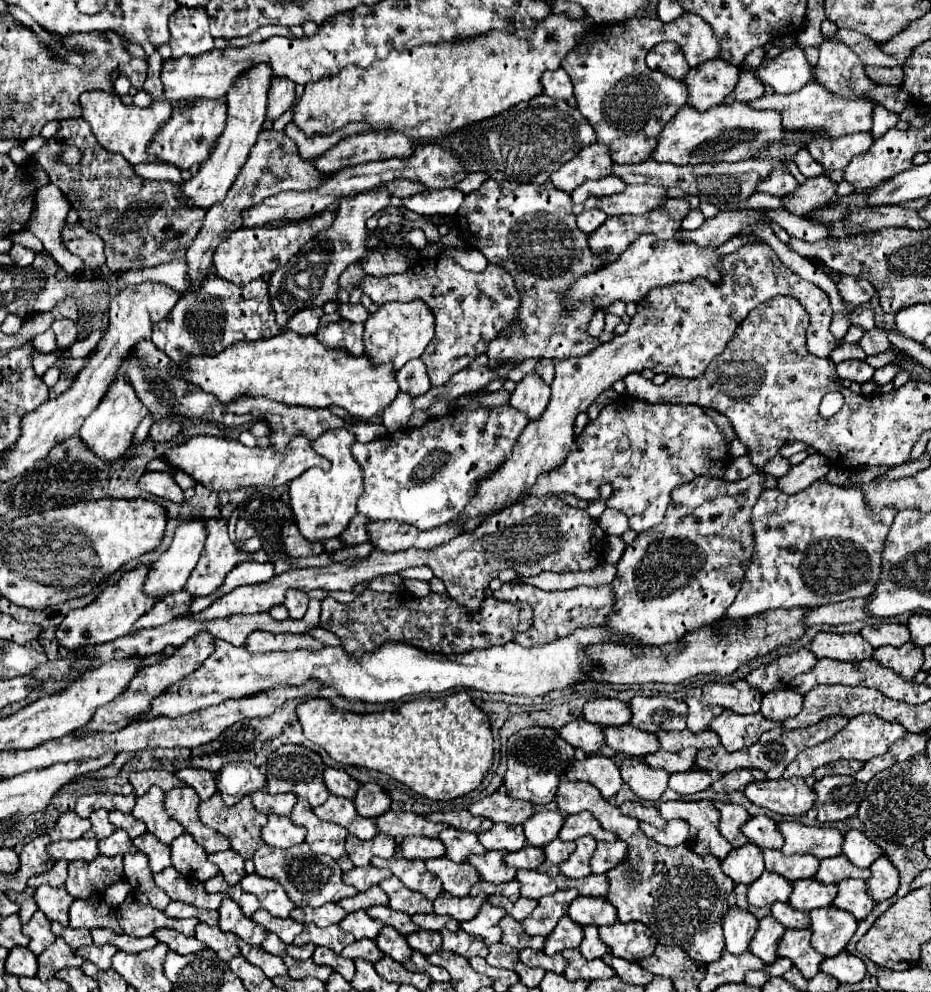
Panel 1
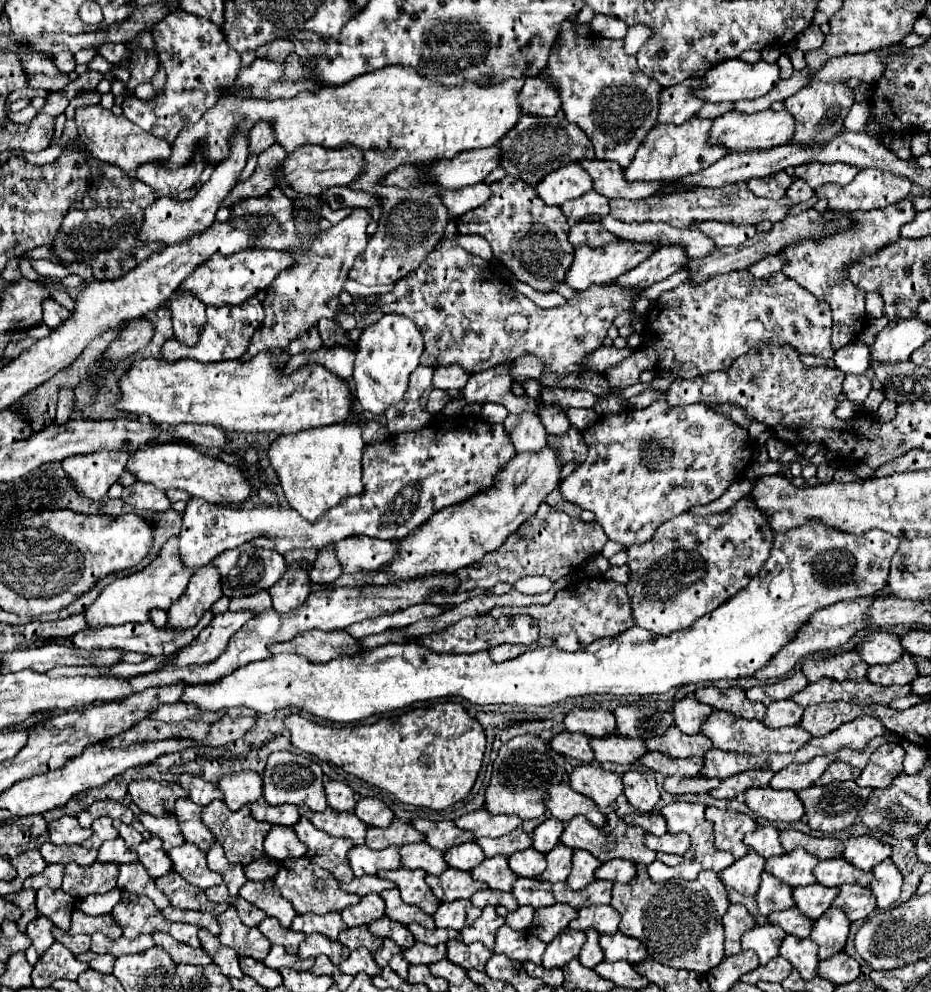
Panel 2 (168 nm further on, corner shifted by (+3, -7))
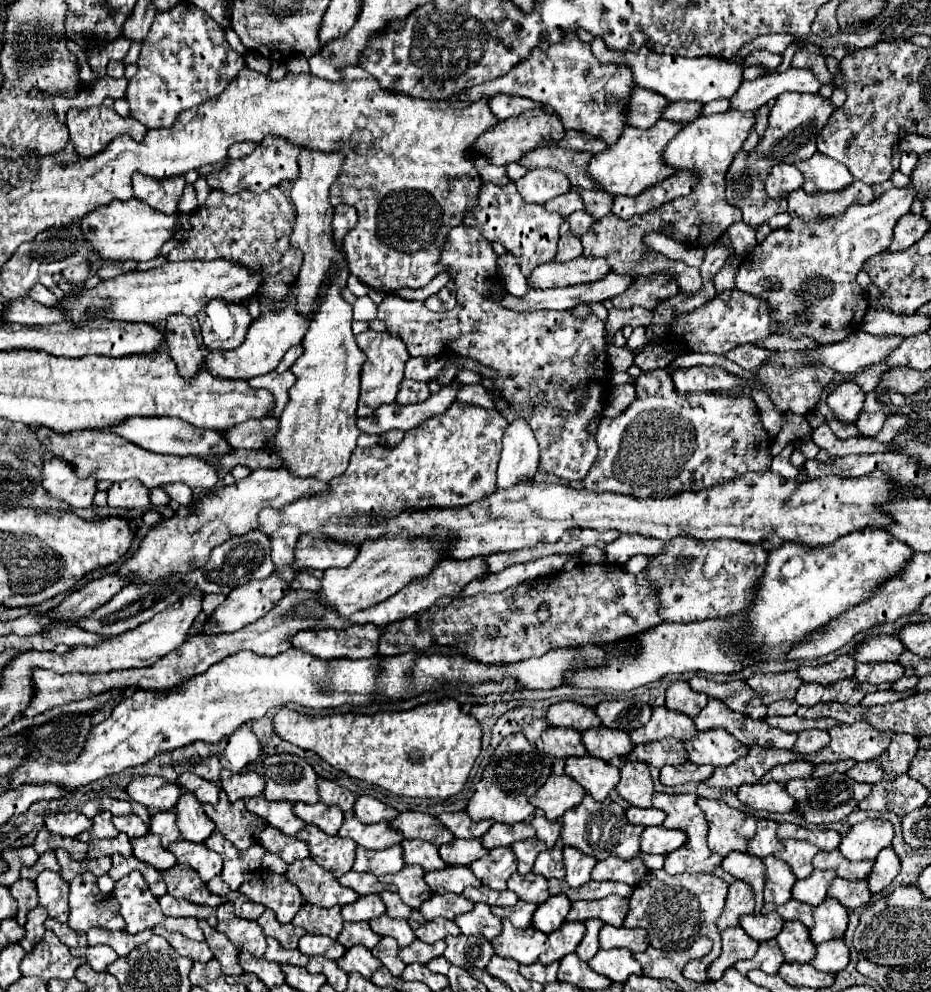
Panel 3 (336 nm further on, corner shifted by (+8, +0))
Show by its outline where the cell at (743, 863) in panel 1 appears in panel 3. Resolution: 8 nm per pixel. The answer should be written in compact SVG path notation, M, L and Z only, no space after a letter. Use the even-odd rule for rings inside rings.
M733 852L729 856L723 858L721 868L731 874L733 878L745 880L747 884L751 884L753 892L755 892L755 912L759 914L759 910L763 908L763 888L765 888L765 864L759 858L753 858L751 854L741 854L741 852Z

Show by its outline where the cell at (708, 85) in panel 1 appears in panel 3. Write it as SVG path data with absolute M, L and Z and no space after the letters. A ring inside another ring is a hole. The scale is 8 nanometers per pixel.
M633 90L627 104L627 126L649 128L661 118L661 110L665 110L669 102L657 98L657 94L649 94L649 90Z

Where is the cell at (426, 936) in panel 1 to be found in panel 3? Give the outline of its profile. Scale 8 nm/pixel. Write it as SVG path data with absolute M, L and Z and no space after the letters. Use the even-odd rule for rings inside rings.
M415 940L413 944L409 944L407 948L401 948L399 952L399 958L405 962L405 964L413 964L413 962L419 962L419 964L429 964L433 958L441 956L445 952L445 942L439 940L435 944L425 944L421 940Z

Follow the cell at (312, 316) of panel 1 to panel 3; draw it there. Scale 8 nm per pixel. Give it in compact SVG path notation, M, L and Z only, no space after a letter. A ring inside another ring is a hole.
M297 344L297 346L293 346L293 348L289 348L289 350L285 352L283 360L281 360L275 371L283 373L287 370L287 368L291 368L291 364L299 358L299 354L301 354L301 346L299 346L299 344Z

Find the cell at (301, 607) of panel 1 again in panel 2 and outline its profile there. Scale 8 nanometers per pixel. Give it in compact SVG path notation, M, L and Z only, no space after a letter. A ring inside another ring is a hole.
M298 563L290 565L290 569L282 575L282 581L276 581L268 593L272 595L274 609L278 613L288 613L298 609L310 595L310 579L308 573L298 567Z

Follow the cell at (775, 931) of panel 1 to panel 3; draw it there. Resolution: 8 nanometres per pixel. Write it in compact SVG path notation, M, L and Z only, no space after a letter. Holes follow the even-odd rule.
M769 912L769 914L747 914L747 916L741 916L741 918L739 918L741 928L743 928L751 938L755 938L757 942L775 938L775 936L781 932L783 922L785 922L785 920L783 920L777 912Z

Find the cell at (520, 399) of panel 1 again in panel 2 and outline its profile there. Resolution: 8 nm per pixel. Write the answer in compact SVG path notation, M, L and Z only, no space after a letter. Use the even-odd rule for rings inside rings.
M522 411L520 415L508 415L504 427L518 453L538 451L546 445L546 429L538 411Z

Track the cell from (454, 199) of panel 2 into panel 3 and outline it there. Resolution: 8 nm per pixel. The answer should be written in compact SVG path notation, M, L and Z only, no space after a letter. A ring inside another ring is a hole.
M481 158L477 164L479 164L477 168L481 170L481 178L485 178L485 182L495 182L495 184L499 184L499 186L505 186L505 184L511 182L511 178L507 176L507 170L505 170L505 168L493 166L493 164L489 164L485 158Z

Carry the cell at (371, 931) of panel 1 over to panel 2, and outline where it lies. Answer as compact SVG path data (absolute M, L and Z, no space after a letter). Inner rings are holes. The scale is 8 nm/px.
M360 925L360 927L354 927L354 929L344 929L340 935L338 935L338 941L342 945L346 945L348 949L358 949L358 947L366 947L370 949L372 953L378 949L378 945L382 943L382 939L376 939L374 935L368 933L368 927L366 925Z

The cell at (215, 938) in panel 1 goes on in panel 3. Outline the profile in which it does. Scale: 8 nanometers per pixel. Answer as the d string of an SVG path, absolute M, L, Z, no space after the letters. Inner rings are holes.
M199 920L199 926L201 926L201 930L205 932L205 942L211 946L213 956L221 962L223 972L225 972L225 974L231 974L231 976L243 974L243 968L239 966L239 960L237 960L239 952L237 952L237 948L231 944L231 940L229 940L225 934L217 932L215 928L211 928L205 920Z

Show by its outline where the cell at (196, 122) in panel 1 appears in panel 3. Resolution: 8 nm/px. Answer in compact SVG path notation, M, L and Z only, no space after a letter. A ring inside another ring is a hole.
M133 174L135 198L163 214L179 212L177 206L183 196L183 188L185 188L185 178L165 178L161 182L157 182L155 178L145 178L139 174Z

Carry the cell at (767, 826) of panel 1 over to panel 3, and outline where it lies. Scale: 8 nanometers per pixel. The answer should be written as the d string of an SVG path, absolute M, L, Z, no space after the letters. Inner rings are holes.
M757 820L757 834L749 842L747 852L757 856L757 858L767 858L771 854L781 852L783 844L777 840L775 830L777 830L777 822L773 822L773 820Z

